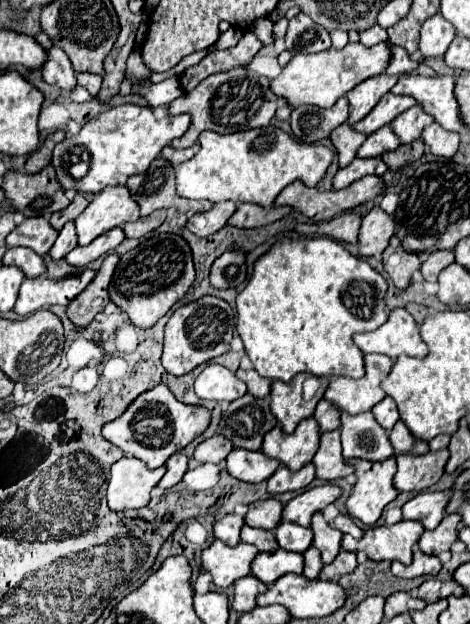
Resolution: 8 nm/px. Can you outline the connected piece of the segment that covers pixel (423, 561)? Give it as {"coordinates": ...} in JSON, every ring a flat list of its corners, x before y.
{"coordinates":[[418,547,414,549,414,561,410,565,402,565,398,561,392,561,392,573,396,577,402,577,402,579,414,579,414,577,420,577,420,575,436,577,440,569,442,569,442,565,440,565,438,557,426,555]]}

